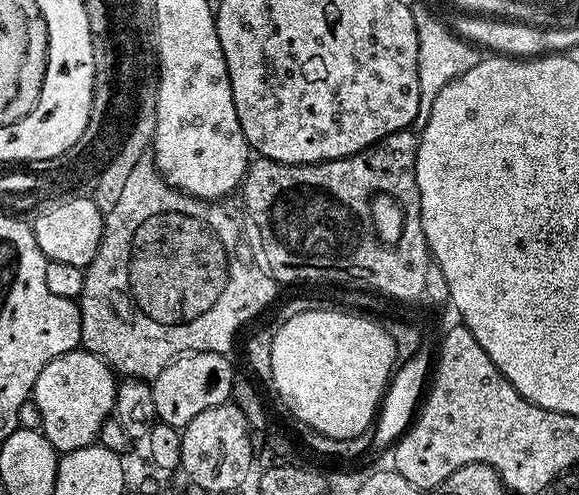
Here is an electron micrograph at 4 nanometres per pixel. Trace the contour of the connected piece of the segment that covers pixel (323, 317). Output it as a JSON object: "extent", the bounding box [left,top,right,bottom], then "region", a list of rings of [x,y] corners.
{"extent":[270,310,397,440],"region":[[[349,310],[320,311],[299,314],[274,331],[270,348],[272,387],[277,387],[281,400],[294,412],[300,423],[311,426],[324,436],[350,440],[370,431],[378,415],[386,389],[395,371],[397,351],[388,331],[363,314]]]}

